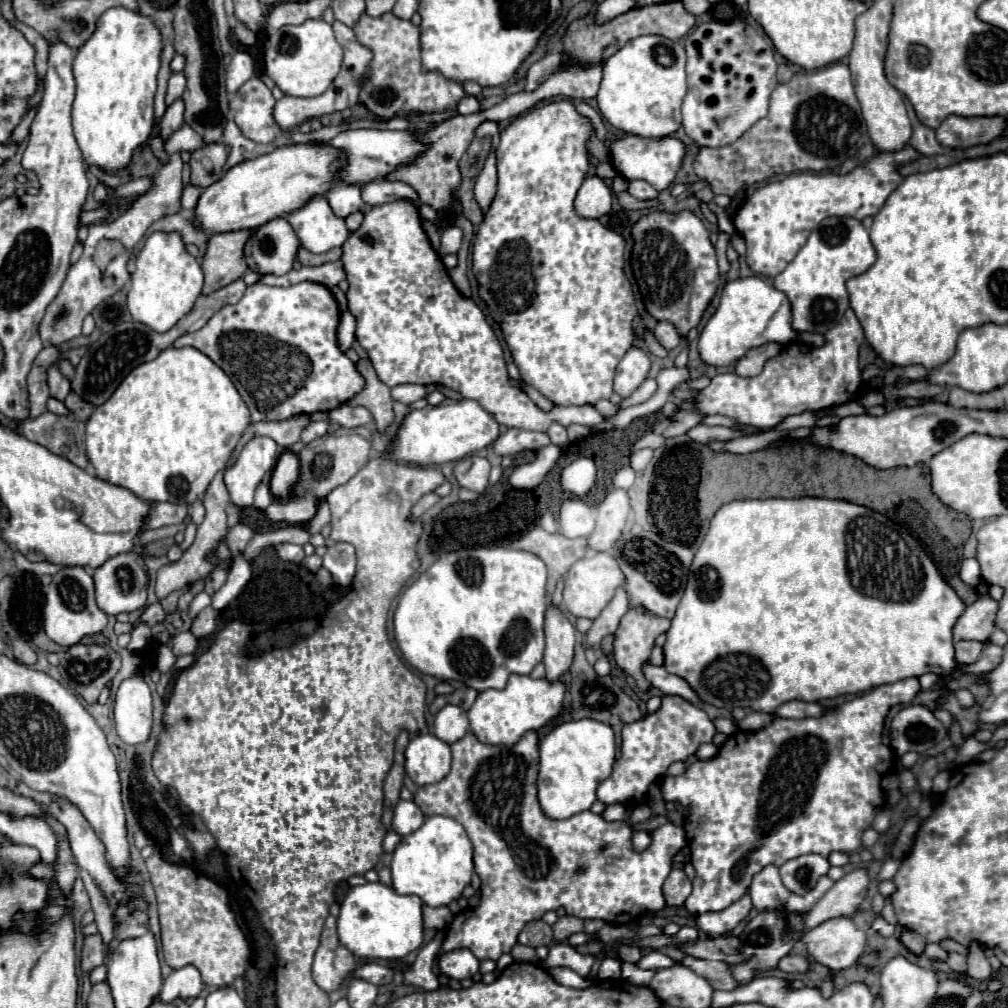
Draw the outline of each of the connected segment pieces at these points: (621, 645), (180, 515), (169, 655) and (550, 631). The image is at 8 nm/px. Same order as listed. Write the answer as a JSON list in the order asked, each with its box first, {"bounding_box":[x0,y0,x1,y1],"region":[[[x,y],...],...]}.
[{"bounding_box":[614,608,670,690],"region":[[[630,608],[616,630],[616,642],[614,642],[616,664],[624,672],[636,678],[640,690],[646,690],[650,686],[644,680],[640,668],[644,660],[650,658],[650,650],[654,648],[656,636],[660,632],[666,632],[668,628],[670,620],[646,614],[642,608]]]},{"bounding_box":[142,502,188,532],"region":[[[148,502],[150,512],[144,516],[142,532],[156,530],[166,524],[180,524],[188,516],[188,508],[182,504],[170,504],[170,502]]]},{"bounding_box":[156,646,176,674],"region":[[[160,646],[160,648],[158,648],[158,654],[156,654],[156,668],[158,668],[162,674],[166,674],[166,672],[170,672],[170,670],[174,668],[174,662],[176,662],[174,652],[172,652],[168,646]]]},{"bounding_box":[544,608,574,682],"region":[[[560,608],[546,610],[546,648],[544,648],[544,664],[546,664],[546,680],[558,682],[564,672],[570,670],[574,658],[574,626],[564,618]]]}]

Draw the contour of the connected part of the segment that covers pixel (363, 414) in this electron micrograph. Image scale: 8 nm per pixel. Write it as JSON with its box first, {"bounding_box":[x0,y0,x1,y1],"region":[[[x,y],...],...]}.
{"bounding_box":[330,404,372,428],"region":[[[342,404],[340,408],[330,412],[332,424],[340,424],[344,428],[356,428],[356,426],[368,426],[372,422],[372,414],[366,408],[352,408],[348,404]]]}

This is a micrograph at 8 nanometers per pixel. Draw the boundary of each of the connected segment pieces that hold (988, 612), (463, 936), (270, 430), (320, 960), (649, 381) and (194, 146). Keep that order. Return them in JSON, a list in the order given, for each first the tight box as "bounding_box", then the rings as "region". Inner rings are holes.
[{"bounding_box":[954,598,998,640],"region":[[[978,598],[970,604],[954,626],[954,640],[988,640],[994,632],[998,602],[992,598]]]},{"bounding_box":[414,732,686,960],"region":[[[470,732],[460,738],[458,742],[452,744],[452,770],[450,774],[436,782],[436,784],[428,784],[428,786],[422,786],[418,788],[416,796],[414,796],[414,802],[418,804],[418,808],[422,810],[424,816],[434,816],[434,814],[442,814],[442,816],[452,816],[454,820],[458,820],[472,844],[474,844],[474,868],[476,868],[476,874],[480,876],[482,880],[482,888],[480,888],[480,904],[472,910],[468,910],[466,914],[460,914],[458,918],[454,918],[454,922],[448,926],[446,930],[446,940],[442,942],[442,948],[438,954],[446,954],[446,952],[452,952],[452,950],[458,950],[458,948],[468,948],[478,960],[498,960],[504,952],[510,952],[512,946],[517,942],[518,934],[520,930],[530,922],[530,920],[538,920],[542,918],[544,912],[548,910],[558,910],[560,906],[564,906],[568,910],[568,915],[576,916],[576,918],[582,918],[582,920],[604,920],[604,922],[610,922],[610,924],[630,924],[634,920],[638,920],[644,912],[658,912],[666,906],[666,898],[664,898],[664,892],[662,892],[662,884],[664,880],[668,878],[668,872],[672,870],[672,856],[682,848],[686,846],[686,832],[682,826],[676,826],[676,824],[666,824],[666,826],[660,826],[652,832],[652,844],[648,850],[644,850],[642,854],[636,854],[632,850],[632,840],[630,840],[630,824],[628,822],[606,822],[602,820],[602,816],[598,814],[592,814],[592,812],[580,812],[568,820],[550,820],[548,816],[544,816],[544,812],[540,810],[540,804],[538,804],[538,798],[536,798],[536,776],[538,776],[538,734],[536,732],[528,732],[522,736],[522,740],[514,746],[488,746],[488,744],[480,744]],[[578,868],[584,868],[584,872],[576,872]]]},{"bounding_box":[230,416,308,464],"region":[[[296,416],[296,418],[288,418],[288,420],[282,420],[282,422],[264,422],[264,424],[252,424],[246,432],[244,432],[244,436],[242,436],[242,440],[240,440],[240,444],[236,446],[236,452],[234,452],[234,456],[232,456],[232,460],[230,460],[230,464],[236,460],[236,456],[238,456],[238,452],[242,450],[242,446],[254,436],[254,434],[262,434],[262,436],[270,436],[276,444],[280,444],[282,448],[288,448],[288,446],[292,446],[294,442],[298,442],[300,440],[300,432],[304,430],[308,426],[308,418],[306,416]]]},{"bounding_box":[312,916,356,992],"region":[[[328,916],[320,940],[320,948],[314,956],[312,964],[312,976],[318,988],[326,992],[340,990],[344,980],[350,978],[356,970],[356,958],[354,954],[338,940],[336,930],[336,918]]]},{"bounding_box":[620,378,656,408],"region":[[[646,378],[644,384],[626,400],[620,402],[620,408],[626,408],[626,406],[634,406],[634,404],[640,404],[640,402],[646,402],[652,394],[656,392],[656,380],[654,378]]]},{"bounding_box":[166,124,206,154],"region":[[[186,124],[178,130],[178,132],[174,132],[168,140],[166,140],[166,152],[168,154],[178,154],[178,152],[194,152],[194,150],[198,150],[200,146],[204,146],[206,142],[192,130],[192,128],[188,128]]]}]

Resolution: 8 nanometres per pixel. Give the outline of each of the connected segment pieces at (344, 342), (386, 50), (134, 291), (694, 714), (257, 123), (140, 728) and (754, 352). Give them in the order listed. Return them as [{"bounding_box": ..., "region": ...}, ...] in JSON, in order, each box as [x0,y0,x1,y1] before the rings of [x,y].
[{"bounding_box":[338,312,356,352],"region":[[[344,312],[338,326],[338,346],[342,352],[348,352],[348,348],[352,346],[354,330],[356,330],[356,318],[350,312]]]},{"bounding_box":[352,14,464,120],"region":[[[364,14],[352,30],[356,38],[374,52],[370,78],[360,92],[360,102],[368,106],[370,114],[388,120],[406,112],[448,110],[454,108],[464,96],[464,88],[458,82],[444,78],[440,72],[422,70],[420,28],[410,20],[396,18],[394,14],[384,14],[380,18],[370,18]]]},{"bounding_box":[128,232,202,332],"region":[[[154,232],[136,258],[136,270],[128,290],[128,312],[136,322],[148,324],[154,332],[168,332],[194,308],[202,284],[202,266],[188,254],[182,236],[178,232]]]},{"bounding_box":[598,694,716,804],"region":[[[666,694],[654,714],[646,714],[636,722],[624,724],[620,758],[614,762],[610,778],[598,786],[598,800],[602,804],[626,804],[646,798],[646,792],[656,780],[662,780],[672,762],[684,762],[698,752],[698,748],[712,740],[716,726],[712,718],[698,706],[682,696]]]},{"bounding_box":[230,78,282,144],"region":[[[250,78],[246,84],[240,86],[238,90],[238,96],[234,96],[230,100],[230,108],[234,110],[236,108],[236,114],[234,114],[234,120],[236,124],[240,126],[240,130],[244,132],[244,136],[248,136],[250,140],[254,142],[262,142],[262,144],[270,144],[276,140],[276,136],[282,132],[282,128],[276,124],[274,120],[274,110],[276,106],[276,100],[272,96],[272,92],[266,88],[266,84],[260,80],[260,78]]]},{"bounding_box":[114,676,152,744],"region":[[[142,676],[122,680],[114,700],[116,732],[126,744],[140,744],[152,730],[152,694]]]},{"bounding_box":[736,342,782,376],"region":[[[768,342],[764,346],[758,346],[758,348],[752,348],[748,350],[748,354],[744,358],[738,360],[736,364],[736,374],[738,376],[758,376],[766,364],[766,360],[778,356],[782,350],[782,344],[776,344],[776,342]]]}]

